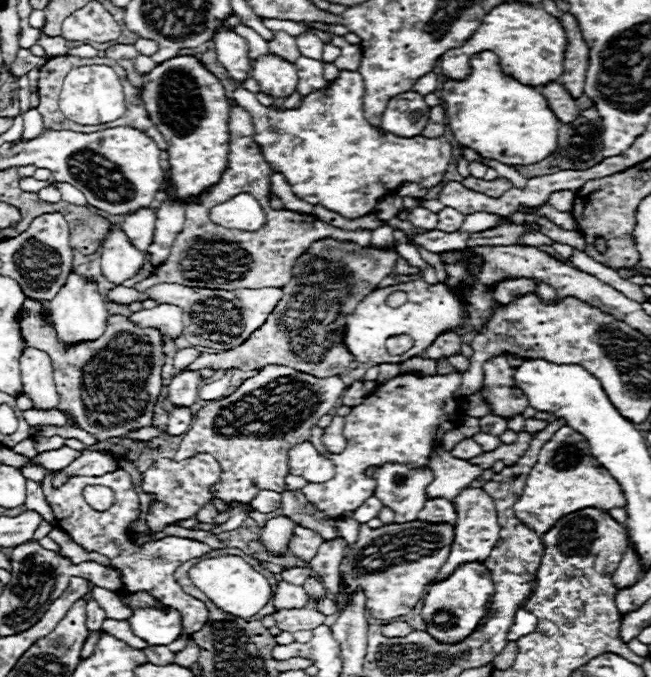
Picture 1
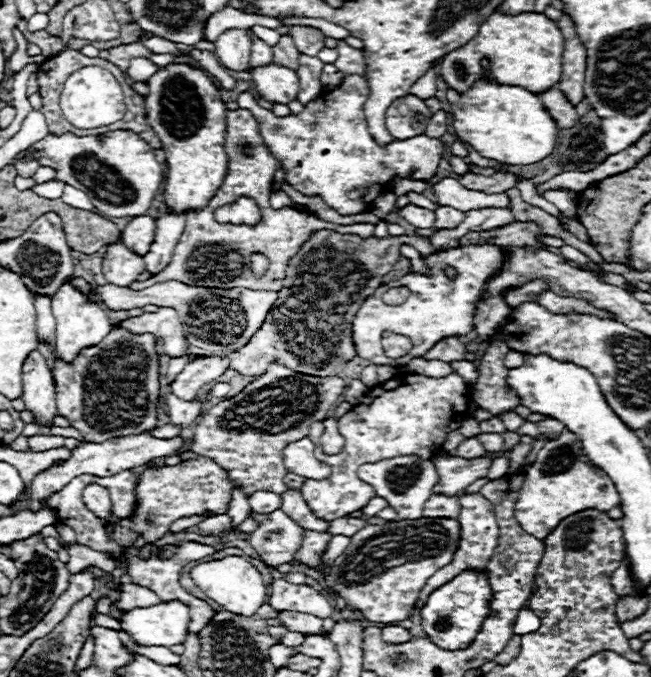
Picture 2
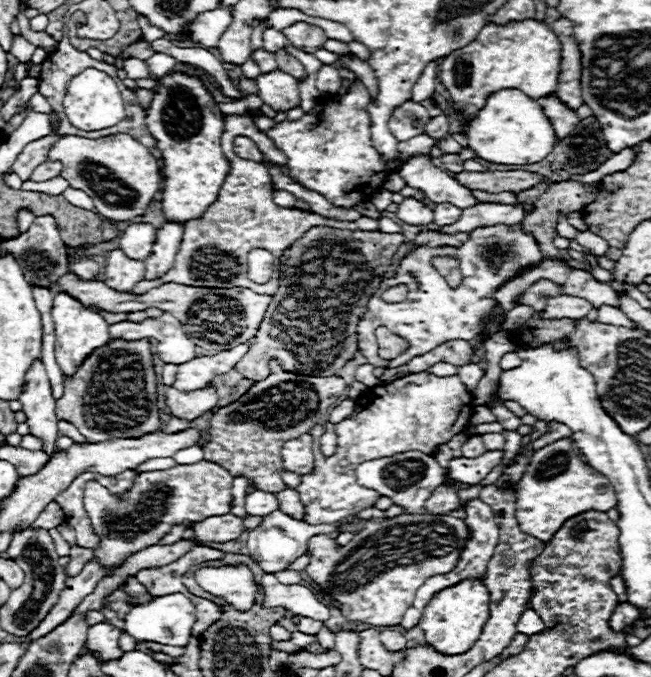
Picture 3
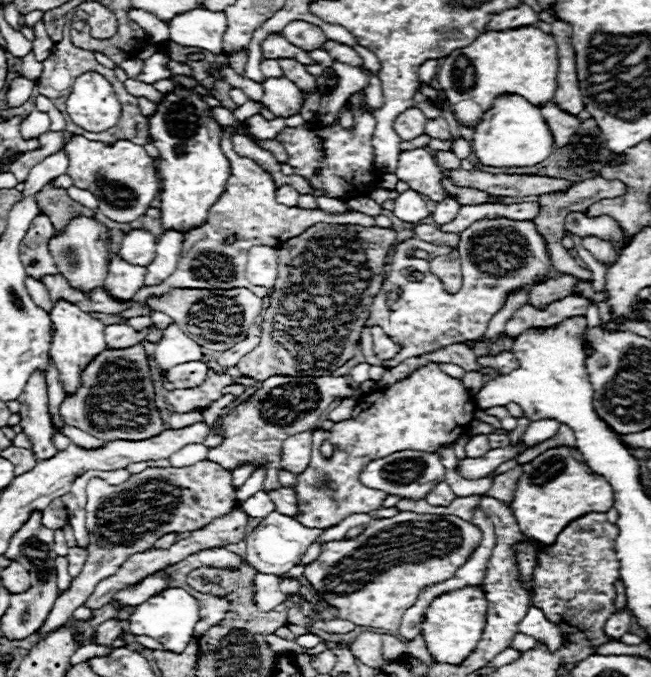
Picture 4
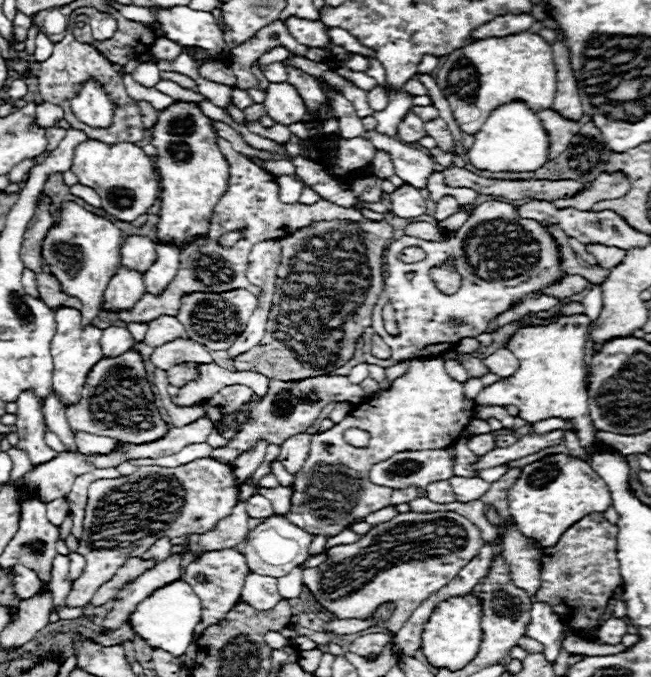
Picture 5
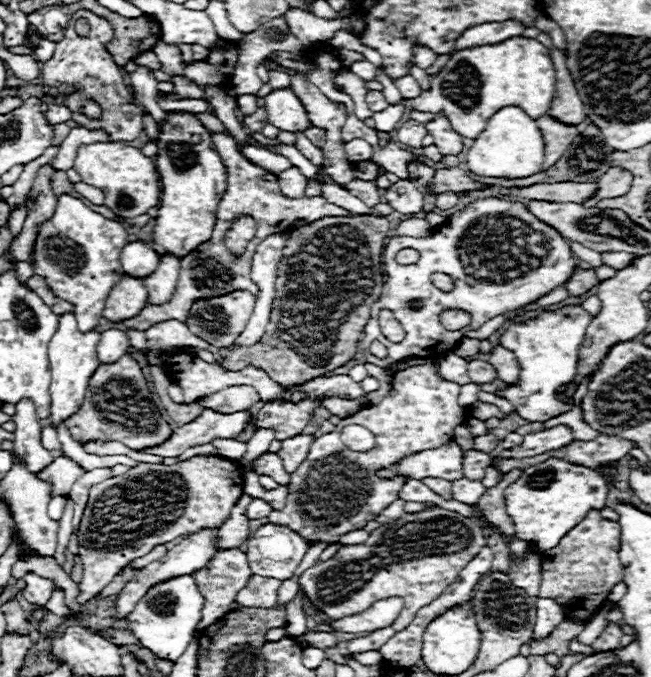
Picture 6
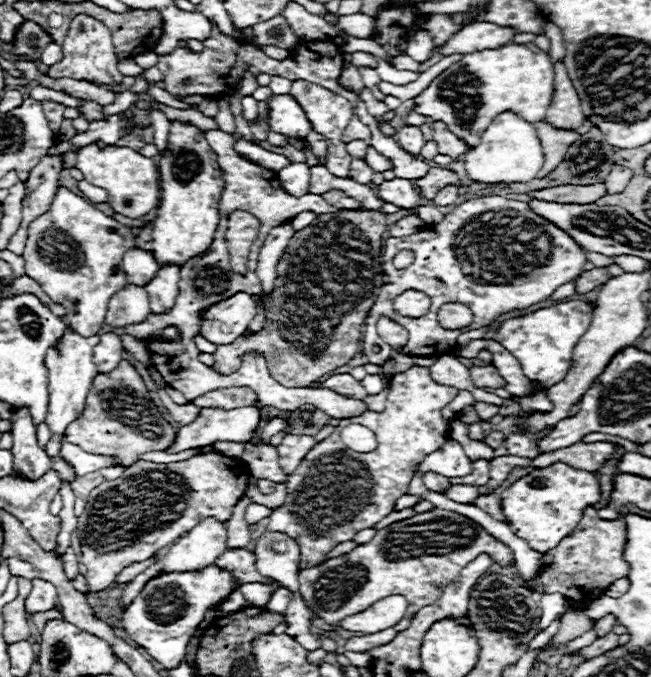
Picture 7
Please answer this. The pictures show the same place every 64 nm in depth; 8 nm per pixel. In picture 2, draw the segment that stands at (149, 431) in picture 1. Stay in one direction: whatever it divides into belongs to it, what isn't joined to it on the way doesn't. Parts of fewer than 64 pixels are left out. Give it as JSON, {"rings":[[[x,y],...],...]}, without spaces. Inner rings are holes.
{"rings":[[[166,424],[166,426],[162,426],[162,428],[150,430],[150,434],[152,434],[152,436],[158,436],[158,438],[174,438],[174,436],[178,436],[180,432],[182,432],[182,428],[180,428],[180,426],[174,426],[174,424]]]}

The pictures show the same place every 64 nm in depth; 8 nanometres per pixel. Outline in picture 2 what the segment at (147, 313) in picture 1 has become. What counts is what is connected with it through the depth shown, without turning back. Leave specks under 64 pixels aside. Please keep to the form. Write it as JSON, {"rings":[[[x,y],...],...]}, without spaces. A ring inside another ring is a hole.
{"rings":[[[160,308],[156,314],[128,318],[118,326],[132,334],[154,334],[162,340],[162,350],[170,358],[180,358],[190,352],[182,332],[182,322],[178,320],[178,314],[172,308]]]}

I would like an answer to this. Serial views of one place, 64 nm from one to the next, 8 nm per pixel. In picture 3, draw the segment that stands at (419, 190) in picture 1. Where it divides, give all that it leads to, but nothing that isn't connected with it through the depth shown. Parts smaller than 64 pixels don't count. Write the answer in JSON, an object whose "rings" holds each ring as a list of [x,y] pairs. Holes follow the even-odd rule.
{"rings":[[[396,172],[389,174],[382,188],[391,192],[399,192],[407,186],[406,182]]]}

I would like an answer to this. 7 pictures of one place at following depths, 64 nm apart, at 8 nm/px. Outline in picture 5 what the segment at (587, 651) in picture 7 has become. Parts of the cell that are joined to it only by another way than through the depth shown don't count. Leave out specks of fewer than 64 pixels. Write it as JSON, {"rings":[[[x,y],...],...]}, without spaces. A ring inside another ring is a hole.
{"rings":[[[610,618],[600,628],[600,634],[598,634],[596,642],[600,642],[600,644],[620,644],[622,636],[626,634],[626,626],[628,626],[626,618]]]}

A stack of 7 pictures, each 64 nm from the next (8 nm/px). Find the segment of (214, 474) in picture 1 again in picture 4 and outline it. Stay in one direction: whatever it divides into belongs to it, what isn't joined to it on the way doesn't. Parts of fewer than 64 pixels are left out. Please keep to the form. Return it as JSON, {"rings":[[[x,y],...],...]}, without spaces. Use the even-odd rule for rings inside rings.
{"rings":[[[210,460],[184,468],[146,468],[132,474],[120,486],[112,486],[102,478],[92,478],[88,482],[86,496],[86,528],[90,534],[90,544],[86,546],[88,560],[80,576],[76,576],[70,588],[56,600],[46,624],[38,632],[52,632],[66,624],[72,612],[90,598],[96,584],[110,578],[134,552],[152,548],[152,544],[164,534],[200,530],[214,518],[230,514],[236,506],[236,488],[232,486],[230,470]]]}

